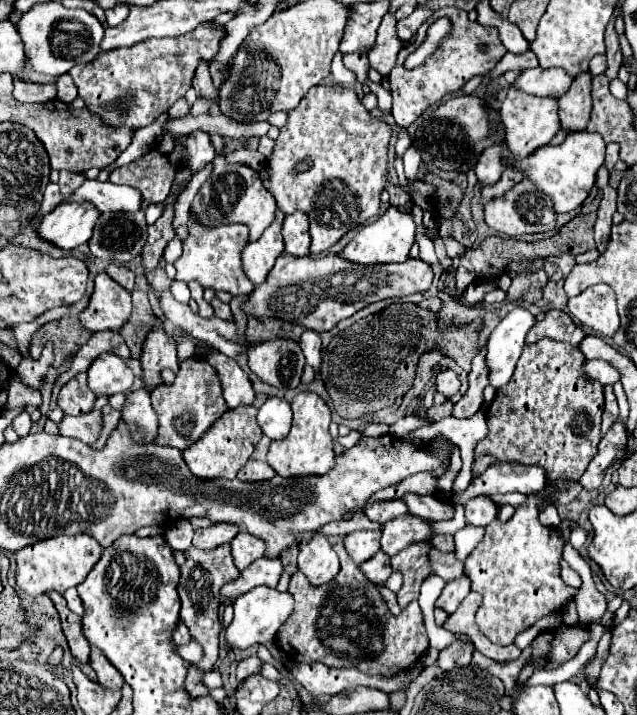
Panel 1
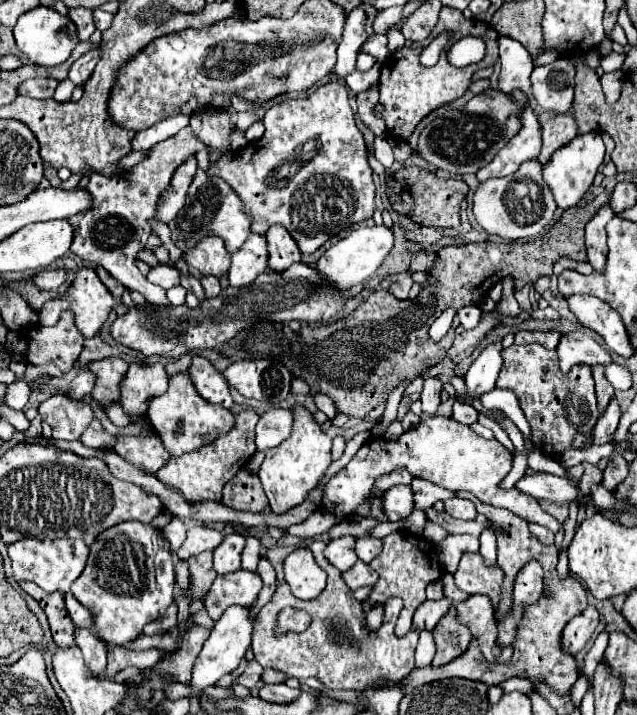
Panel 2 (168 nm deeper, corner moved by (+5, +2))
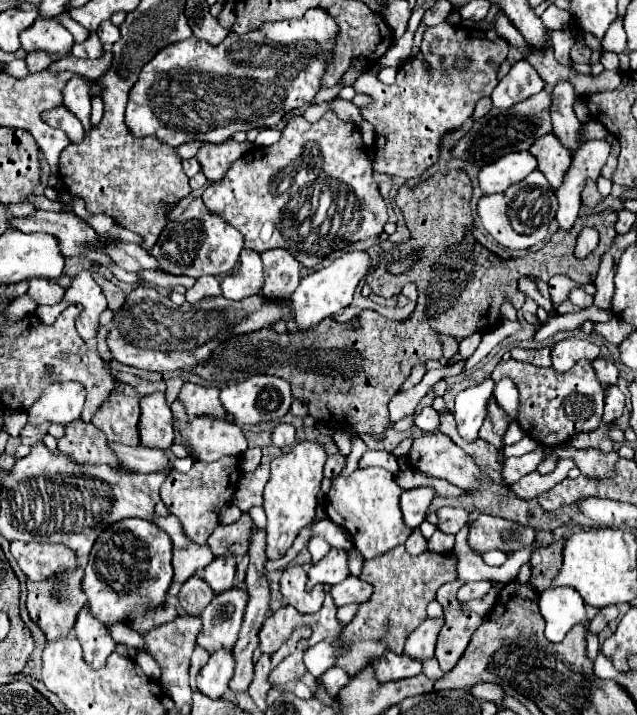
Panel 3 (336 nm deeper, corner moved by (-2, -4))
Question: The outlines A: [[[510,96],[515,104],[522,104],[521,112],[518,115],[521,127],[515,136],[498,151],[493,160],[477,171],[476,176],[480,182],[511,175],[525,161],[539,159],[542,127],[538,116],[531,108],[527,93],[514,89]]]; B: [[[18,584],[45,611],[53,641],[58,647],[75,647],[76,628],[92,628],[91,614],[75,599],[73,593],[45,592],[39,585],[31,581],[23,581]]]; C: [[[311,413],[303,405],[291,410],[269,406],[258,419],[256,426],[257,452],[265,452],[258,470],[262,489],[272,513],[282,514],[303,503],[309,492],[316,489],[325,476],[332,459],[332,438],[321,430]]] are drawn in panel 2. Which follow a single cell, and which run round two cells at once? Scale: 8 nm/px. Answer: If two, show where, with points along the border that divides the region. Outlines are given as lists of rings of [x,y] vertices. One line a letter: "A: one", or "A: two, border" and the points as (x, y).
A: one
B: two, border (64, 594), (65, 608), (75, 628)
C: two, border (290, 410), (292, 423), (289, 434), (265, 452)

